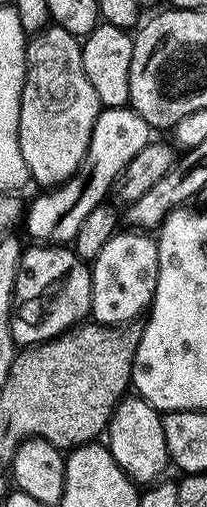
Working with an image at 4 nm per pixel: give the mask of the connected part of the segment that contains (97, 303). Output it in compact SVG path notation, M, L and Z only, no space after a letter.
M130 229L123 233L116 233L104 245L98 258L93 260L92 274L94 276L94 305L92 308L93 322L103 325L130 325L141 320L150 309L154 301L154 294L158 288L158 270L160 269L160 253L157 238L146 233L139 233Z

